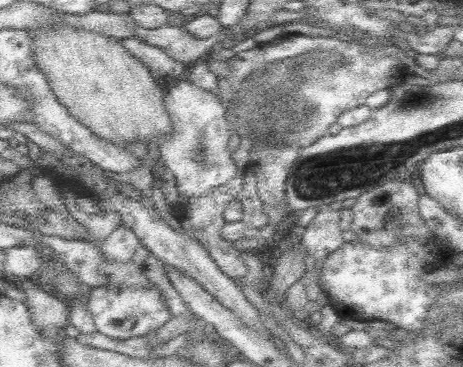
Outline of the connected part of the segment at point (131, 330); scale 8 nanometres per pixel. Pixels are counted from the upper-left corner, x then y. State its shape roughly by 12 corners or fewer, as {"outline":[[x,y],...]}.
{"outline":[[153,283],[91,288],[96,331],[130,339],[172,315]]}

